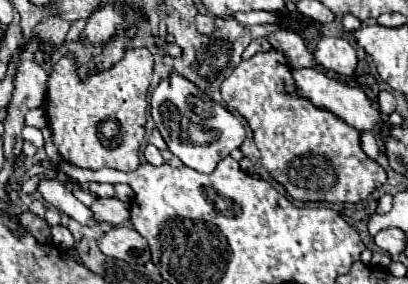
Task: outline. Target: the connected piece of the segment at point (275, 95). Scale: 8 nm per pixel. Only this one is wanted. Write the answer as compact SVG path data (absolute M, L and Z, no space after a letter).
M270 50L240 62L222 82L220 94L228 110L246 118L254 132L262 166L294 200L362 202L386 182L384 168L364 154L358 130L346 126L334 114L310 106L304 98L290 94L290 68L282 52Z

